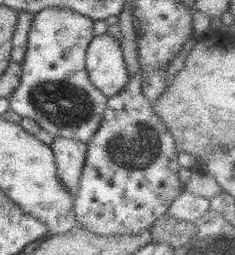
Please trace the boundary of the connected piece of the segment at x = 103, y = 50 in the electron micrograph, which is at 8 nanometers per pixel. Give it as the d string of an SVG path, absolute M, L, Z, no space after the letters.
M106 33L94 36L86 52L86 72L90 82L108 97L129 83L119 40Z

